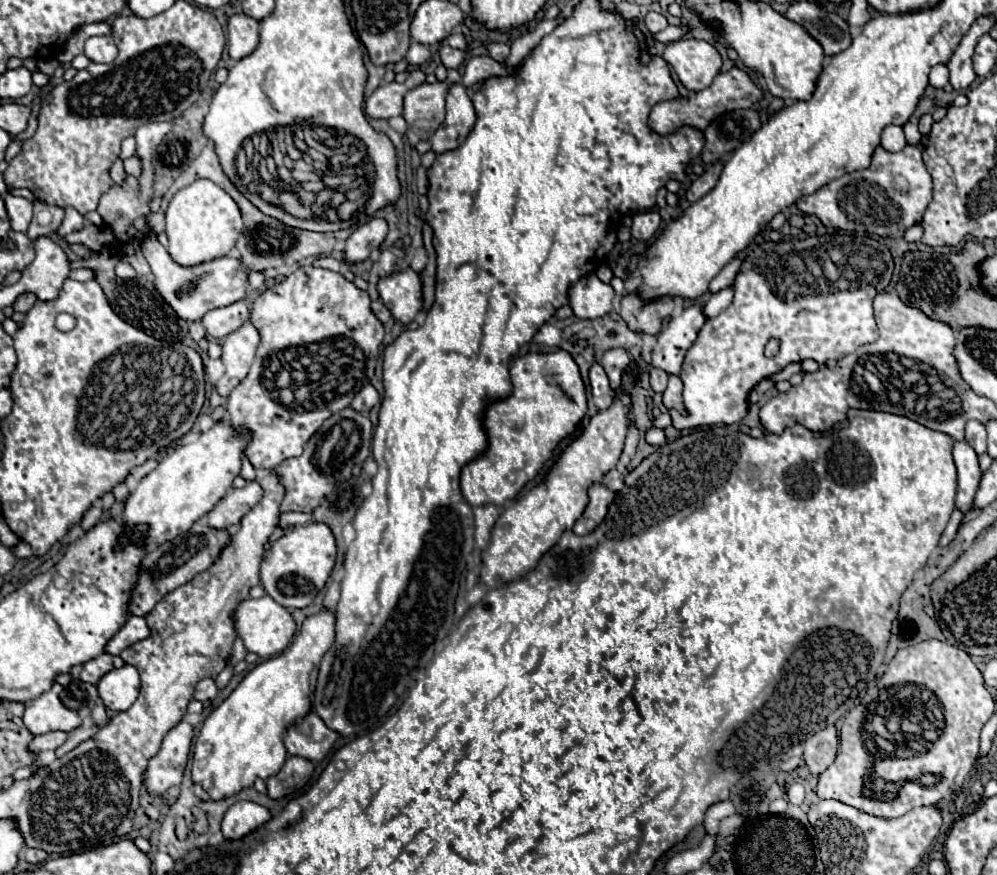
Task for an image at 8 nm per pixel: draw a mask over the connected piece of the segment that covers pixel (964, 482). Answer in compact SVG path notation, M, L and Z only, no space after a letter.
M957 440L953 444L953 460L957 466L957 500L955 506L961 512L967 512L973 504L973 496L981 482L981 468L977 462L975 450L967 444L967 440Z

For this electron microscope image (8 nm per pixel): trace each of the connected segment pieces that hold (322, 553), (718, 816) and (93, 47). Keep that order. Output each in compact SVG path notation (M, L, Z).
M327 524L295 526L291 532L281 536L263 556L259 576L265 592L285 608L309 606L329 578L329 572L335 564L335 552L335 538Z
M717 802L713 804L707 814L705 814L705 820L703 820L703 826L705 826L705 832L715 836L717 834L717 828L719 828L719 822L731 814L735 814L735 806L731 802Z
M93 36L85 42L85 52L83 52L91 62L111 62L117 56L117 46L111 36Z

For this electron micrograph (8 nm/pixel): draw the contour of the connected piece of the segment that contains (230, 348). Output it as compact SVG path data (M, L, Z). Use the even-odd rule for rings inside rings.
M247 322L243 328L237 328L223 340L223 364L225 364L225 374L217 382L217 392L221 396L229 396L231 390L247 376L255 352L259 346L259 332L257 328Z

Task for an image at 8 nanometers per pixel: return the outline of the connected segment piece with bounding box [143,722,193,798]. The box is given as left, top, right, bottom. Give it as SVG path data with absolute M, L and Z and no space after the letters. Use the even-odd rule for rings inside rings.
M179 722L163 738L161 750L149 760L143 776L147 792L155 798L161 798L171 788L179 786L183 772L189 760L193 740L193 728L187 722Z

